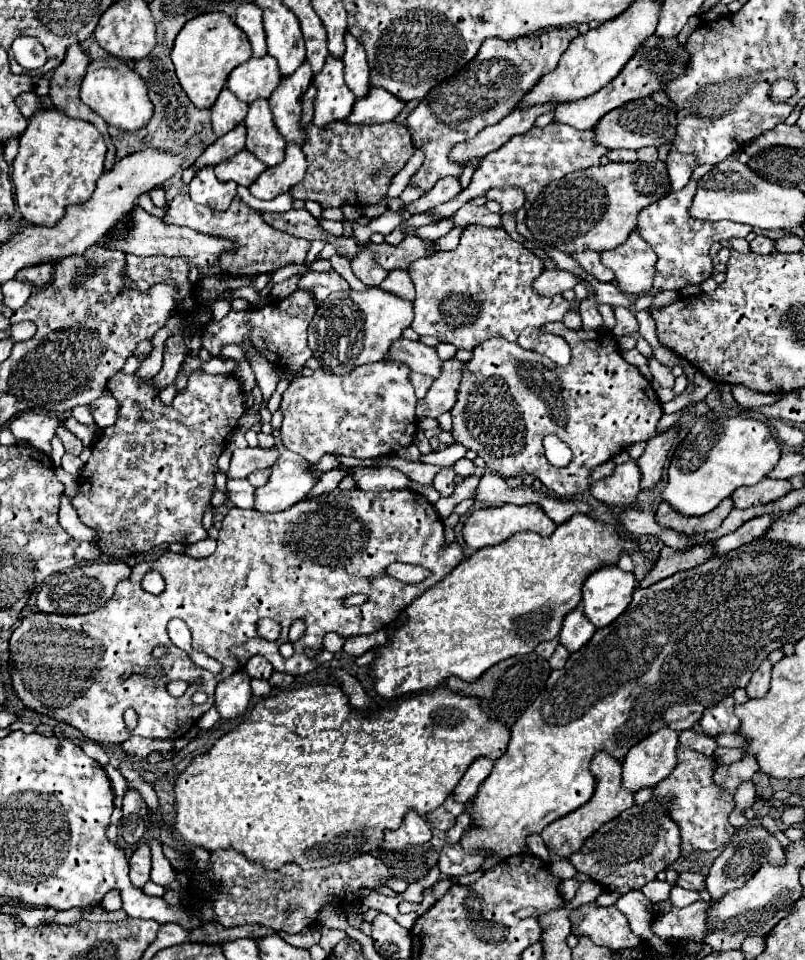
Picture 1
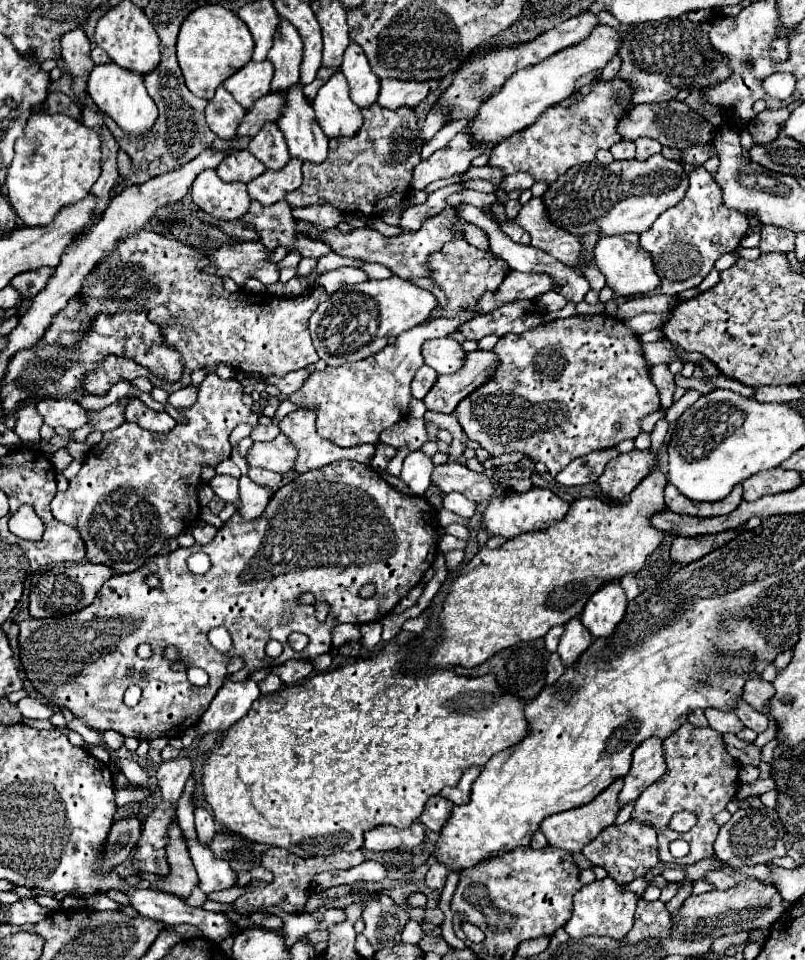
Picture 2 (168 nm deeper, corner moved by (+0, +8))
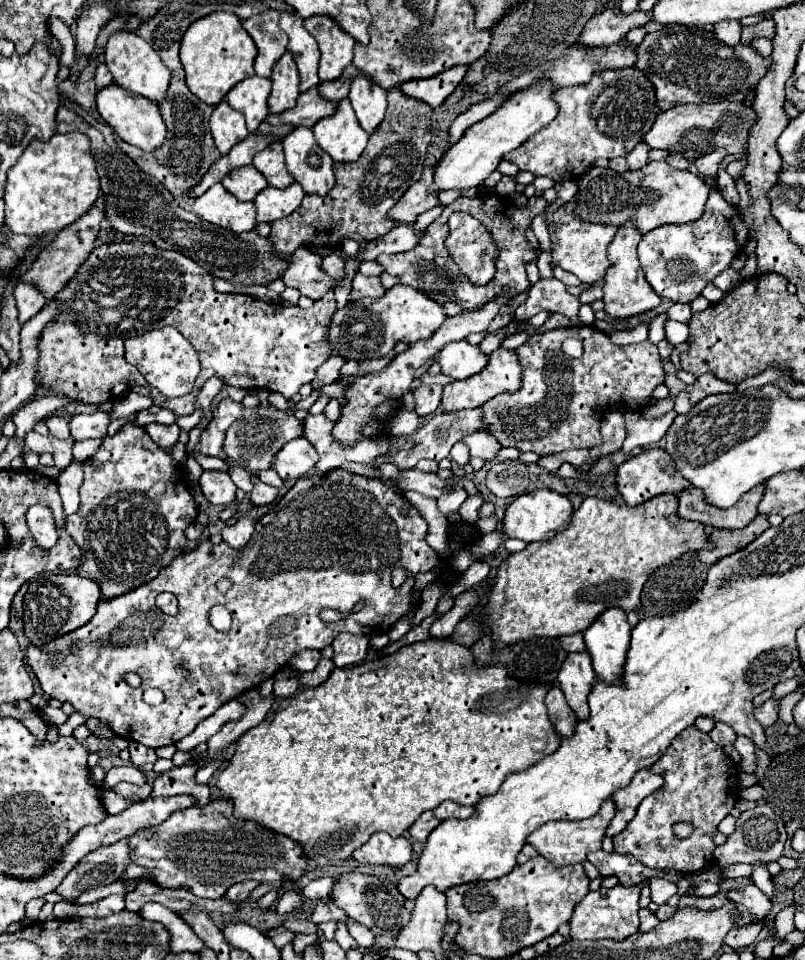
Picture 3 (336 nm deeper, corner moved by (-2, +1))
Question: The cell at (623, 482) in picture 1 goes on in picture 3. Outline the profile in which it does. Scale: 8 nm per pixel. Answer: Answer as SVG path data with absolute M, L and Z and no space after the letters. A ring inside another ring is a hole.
M651 447L651 449L645 449L641 451L639 455L627 459L619 469L617 469L617 487L619 487L619 493L623 497L623 501L627 505L641 505L657 495L663 495L663 493L679 493L679 491L685 491L691 487L691 483L687 483L687 479L683 479L681 471L675 467L671 455L667 455L663 449L657 449L657 447Z

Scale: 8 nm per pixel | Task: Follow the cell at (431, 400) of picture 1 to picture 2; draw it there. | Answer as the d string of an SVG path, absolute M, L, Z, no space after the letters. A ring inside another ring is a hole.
M469 352L465 356L465 366L461 366L461 372L437 378L425 396L427 410L451 414L467 394L471 394L477 386L485 384L489 376L493 376L495 368L497 356L493 352Z

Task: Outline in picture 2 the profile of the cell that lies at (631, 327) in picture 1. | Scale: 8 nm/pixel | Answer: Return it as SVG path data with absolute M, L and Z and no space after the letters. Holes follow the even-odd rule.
M663 312L663 314L637 314L629 320L625 320L625 324L635 334L643 334L643 332L649 332L649 330L661 330L667 316L669 316L669 312Z

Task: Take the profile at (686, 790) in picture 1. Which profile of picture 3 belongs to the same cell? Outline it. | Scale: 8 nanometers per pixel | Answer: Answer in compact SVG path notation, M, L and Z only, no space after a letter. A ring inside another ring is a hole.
M687 727L671 741L665 755L661 755L649 771L663 773L663 787L651 793L637 807L637 815L631 819L625 831L613 837L615 851L631 855L649 869L677 869L679 873L695 873L713 865L713 833L717 825L729 815L737 801L739 773L735 763L723 753L711 737L697 727ZM675 823L693 825L693 833L679 839L673 833Z

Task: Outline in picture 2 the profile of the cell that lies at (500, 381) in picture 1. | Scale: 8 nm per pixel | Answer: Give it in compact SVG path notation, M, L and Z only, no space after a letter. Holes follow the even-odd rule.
M597 314L551 320L533 332L501 336L493 352L499 358L495 376L487 384L481 384L477 392L465 396L453 414L465 436L481 444L489 454L525 454L533 462L543 462L551 476L557 476L579 456L613 448L625 438L635 438L641 432L641 420L661 406L637 334L611 316Z

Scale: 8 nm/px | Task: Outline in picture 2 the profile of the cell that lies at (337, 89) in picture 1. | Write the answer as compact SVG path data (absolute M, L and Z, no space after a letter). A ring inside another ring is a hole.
M335 72L319 90L313 100L313 110L319 126L329 138L337 136L353 136L361 124L363 116L357 104L349 100L349 86L345 84L345 76Z

